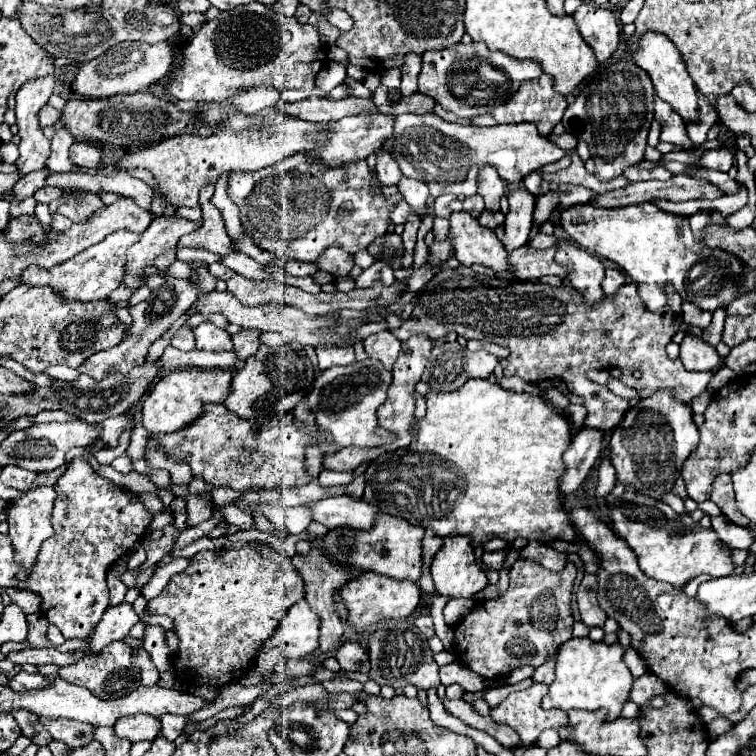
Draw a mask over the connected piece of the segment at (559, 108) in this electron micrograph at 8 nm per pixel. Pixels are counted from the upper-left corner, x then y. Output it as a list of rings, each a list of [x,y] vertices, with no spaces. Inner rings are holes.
[[[551,77],[527,81],[507,103],[491,109],[489,113],[497,123],[535,123],[541,135],[551,135],[553,127],[561,121],[567,109],[565,95],[553,89]]]

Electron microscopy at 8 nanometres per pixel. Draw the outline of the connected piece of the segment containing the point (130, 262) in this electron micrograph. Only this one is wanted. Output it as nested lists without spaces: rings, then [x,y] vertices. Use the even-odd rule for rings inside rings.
[[[177,215],[173,217],[157,217],[145,231],[145,235],[139,237],[135,245],[129,247],[127,251],[127,265],[125,265],[125,277],[123,285],[129,289],[139,289],[147,285],[147,275],[143,275],[143,269],[153,265],[153,259],[157,255],[175,249],[175,243],[179,241],[181,235],[187,235],[195,231],[199,225],[187,219],[181,219]]]

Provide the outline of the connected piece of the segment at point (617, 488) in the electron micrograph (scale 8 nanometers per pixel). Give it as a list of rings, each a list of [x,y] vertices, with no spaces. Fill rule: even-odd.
[[[615,483],[605,497],[613,531],[635,551],[643,573],[657,581],[667,581],[673,587],[685,585],[689,579],[707,573],[725,577],[733,571],[729,549],[721,545],[713,529],[703,529],[689,515],[677,515],[667,503],[633,491],[633,487]]]

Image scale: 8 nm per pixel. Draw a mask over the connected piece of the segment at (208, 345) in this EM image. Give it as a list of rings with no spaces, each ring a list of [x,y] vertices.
[[[201,323],[193,333],[195,333],[197,349],[201,349],[201,351],[213,351],[213,353],[233,351],[231,335],[213,323]]]

